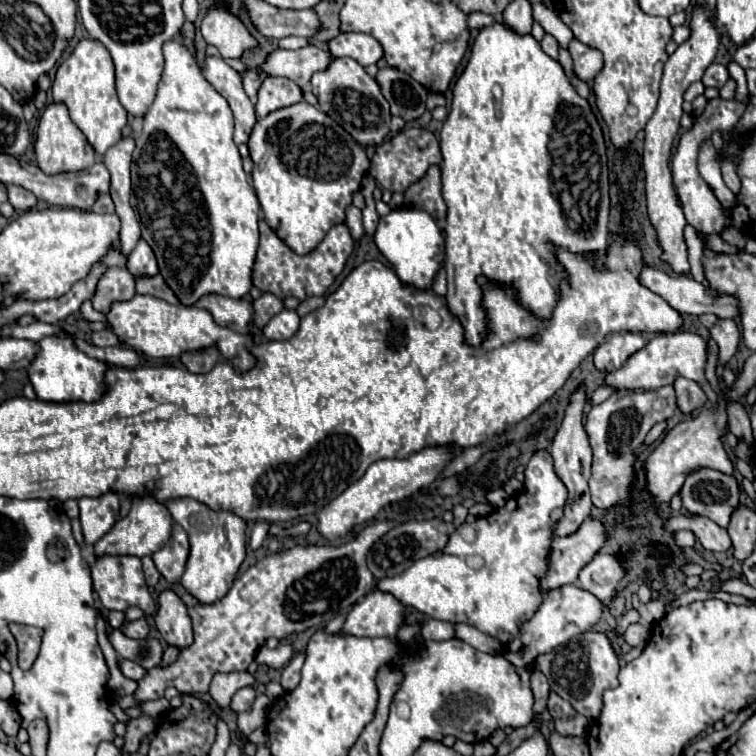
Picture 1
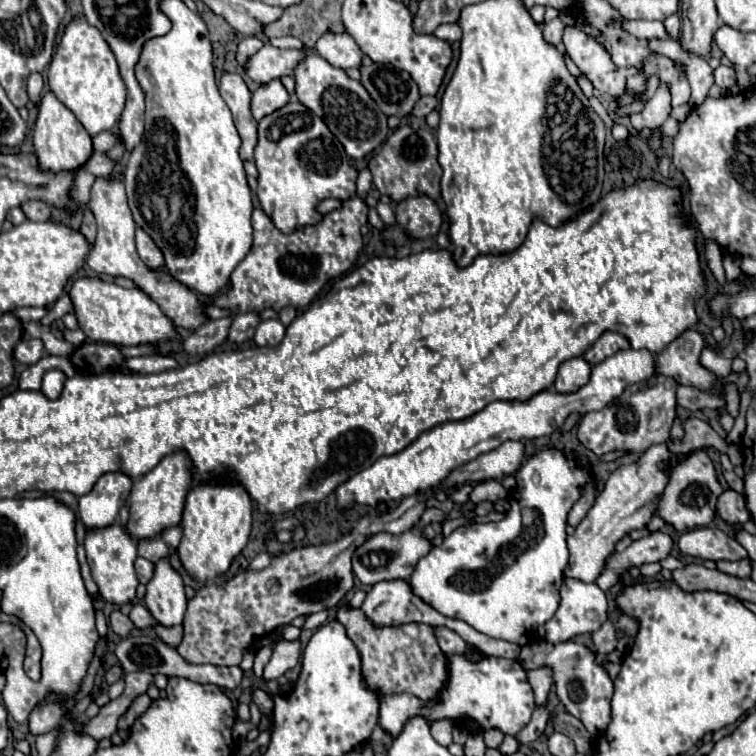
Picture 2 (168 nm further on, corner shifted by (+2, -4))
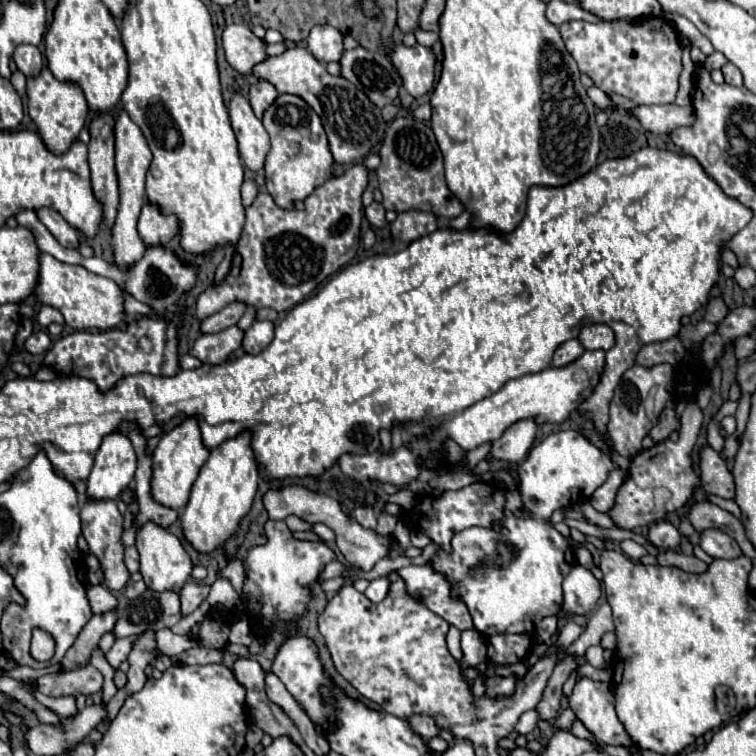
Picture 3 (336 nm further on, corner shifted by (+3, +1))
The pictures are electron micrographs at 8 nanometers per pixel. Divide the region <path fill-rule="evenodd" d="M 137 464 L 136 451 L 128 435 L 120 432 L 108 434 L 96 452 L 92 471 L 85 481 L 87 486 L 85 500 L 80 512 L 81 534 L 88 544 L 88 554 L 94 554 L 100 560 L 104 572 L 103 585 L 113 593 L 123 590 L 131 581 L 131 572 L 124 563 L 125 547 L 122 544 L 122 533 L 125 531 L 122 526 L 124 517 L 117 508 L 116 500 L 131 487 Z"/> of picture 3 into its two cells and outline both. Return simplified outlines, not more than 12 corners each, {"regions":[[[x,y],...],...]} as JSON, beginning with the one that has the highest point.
{"regions":[[[125,433],[96,452],[85,500],[116,501],[135,478],[137,456]],[[84,500],[81,534],[113,593],[131,581],[116,501]]]}

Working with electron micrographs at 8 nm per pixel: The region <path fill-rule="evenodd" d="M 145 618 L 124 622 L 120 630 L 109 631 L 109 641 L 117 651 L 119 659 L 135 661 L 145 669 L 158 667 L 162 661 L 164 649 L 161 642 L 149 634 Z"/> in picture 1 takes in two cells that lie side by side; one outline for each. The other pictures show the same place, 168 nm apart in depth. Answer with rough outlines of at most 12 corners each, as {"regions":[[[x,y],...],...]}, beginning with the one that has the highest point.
{"regions":[[[145,618],[124,622],[121,632],[131,639],[147,639]],[[121,630],[108,636],[119,659],[148,670],[160,665],[157,638],[131,639]]]}

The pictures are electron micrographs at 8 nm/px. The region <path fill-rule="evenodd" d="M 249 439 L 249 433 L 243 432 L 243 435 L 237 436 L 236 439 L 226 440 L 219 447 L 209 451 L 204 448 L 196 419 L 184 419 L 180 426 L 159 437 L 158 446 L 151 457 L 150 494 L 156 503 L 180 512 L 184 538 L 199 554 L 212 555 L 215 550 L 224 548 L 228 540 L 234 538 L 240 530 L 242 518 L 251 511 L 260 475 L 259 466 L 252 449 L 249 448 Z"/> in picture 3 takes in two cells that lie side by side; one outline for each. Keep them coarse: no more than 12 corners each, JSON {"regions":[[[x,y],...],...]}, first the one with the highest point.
{"regions":[[[196,419],[159,437],[150,494],[181,512],[210,453]],[[249,433],[210,457],[180,512],[199,554],[224,548],[260,475]]]}

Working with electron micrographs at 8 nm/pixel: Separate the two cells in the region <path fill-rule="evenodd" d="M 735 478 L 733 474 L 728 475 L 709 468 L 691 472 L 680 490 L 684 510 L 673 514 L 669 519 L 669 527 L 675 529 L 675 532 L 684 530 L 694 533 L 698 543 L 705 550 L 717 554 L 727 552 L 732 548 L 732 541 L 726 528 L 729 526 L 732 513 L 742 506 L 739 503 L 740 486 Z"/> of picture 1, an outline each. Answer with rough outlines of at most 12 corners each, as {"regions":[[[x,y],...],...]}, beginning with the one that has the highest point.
{"regions":[[[709,468],[680,490],[683,511],[728,528],[742,506],[735,478]],[[686,511],[669,527],[694,533],[705,550],[722,554],[732,548],[726,528]]]}

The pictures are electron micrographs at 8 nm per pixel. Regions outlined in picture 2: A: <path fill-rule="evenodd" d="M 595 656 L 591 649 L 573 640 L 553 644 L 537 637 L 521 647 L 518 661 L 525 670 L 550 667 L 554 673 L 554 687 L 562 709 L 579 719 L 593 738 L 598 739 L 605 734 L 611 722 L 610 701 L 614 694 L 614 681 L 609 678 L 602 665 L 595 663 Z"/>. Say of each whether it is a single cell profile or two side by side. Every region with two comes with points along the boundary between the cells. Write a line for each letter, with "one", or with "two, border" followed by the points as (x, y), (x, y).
A: one

